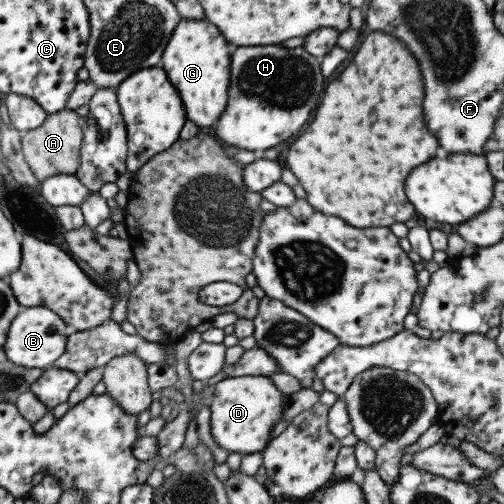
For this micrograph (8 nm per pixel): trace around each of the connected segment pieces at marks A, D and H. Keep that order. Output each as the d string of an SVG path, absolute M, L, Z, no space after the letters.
M65 108L47 115L40 127L20 133L20 151L28 169L41 182L54 174L74 174L79 164L81 141L80 116Z
M235 376L224 378L213 385L210 402L210 434L213 442L221 449L237 452L239 455L259 452L271 440L271 430L280 420L285 395L269 377Z
M240 46L230 54L227 102L215 121L215 134L227 145L260 153L272 146L285 145L289 136L297 134L309 120L309 112L317 106L323 92L323 76L319 74L319 59L311 56L302 46Z

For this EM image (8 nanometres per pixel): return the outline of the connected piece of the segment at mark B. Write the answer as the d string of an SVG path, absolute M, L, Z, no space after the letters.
M25 308L19 312L7 330L7 338L1 350L9 362L19 367L45 369L63 354L67 336L73 330L47 308Z

